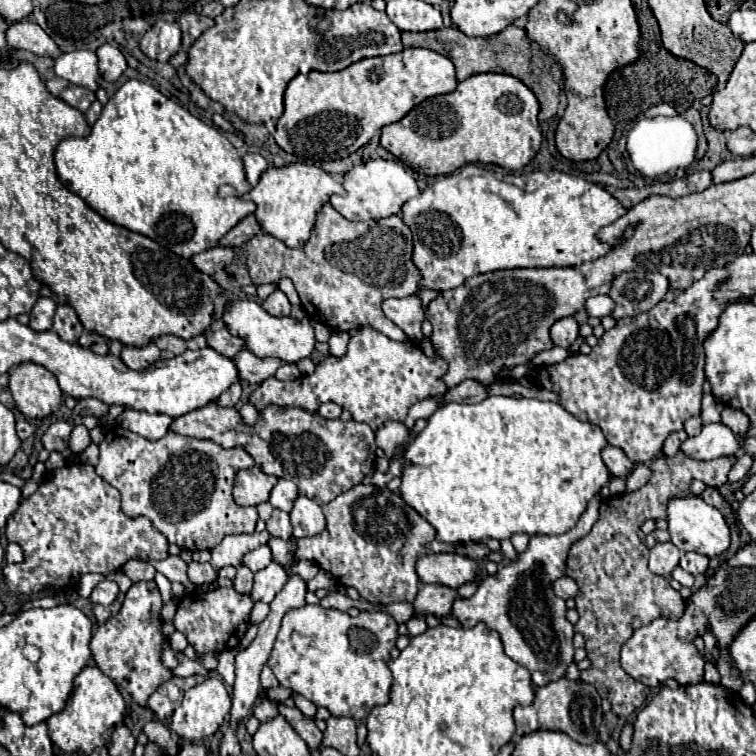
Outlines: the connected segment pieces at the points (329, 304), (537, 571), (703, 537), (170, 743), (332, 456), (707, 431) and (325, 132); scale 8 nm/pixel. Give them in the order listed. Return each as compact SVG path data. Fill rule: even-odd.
M324 203L316 215L312 235L304 247L290 249L282 241L278 241L276 237L268 235L268 233L254 235L242 247L246 251L246 265L248 265L248 273L252 277L252 283L254 285L278 283L280 277L290 277L298 295L300 295L302 307L312 321L322 323L334 331L350 331L350 329L358 329L360 325L372 325L376 331L384 333L386 337L390 337L394 341L408 339L404 335L404 331L400 327L396 327L390 319L384 319L384 313L380 311L380 303L384 299L408 297L420 289L418 287L420 271L416 271L416 267L412 263L412 233L402 223L400 215L360 223L360 221L344 219L330 203Z
M596 495L578 523L562 535L532 535L530 545L514 561L500 565L496 575L484 575L478 591L470 599L456 597L452 603L452 617L462 627L474 627L478 621L496 631L504 643L504 651L516 663L524 665L534 685L550 683L566 673L566 667L574 661L572 647L572 623L566 619L566 603L556 597L552 583L566 575L566 559L572 543L584 539L592 525L598 521L600 495Z
M690 495L690 497L672 497L668 501L668 509L666 509L668 517L668 533L670 533L670 541L682 551L696 551L702 553L706 557L720 557L728 545L730 545L730 529L728 523L724 519L724 515L714 507L708 505L702 497L698 495Z
M156 719L148 721L148 723L144 725L144 733L148 735L148 739L150 739L150 741L156 741L156 743L164 749L164 753L174 755L174 753L178 751L178 745L176 745L176 741L174 741L172 733L170 733L170 731L168 731L168 727L166 727L166 725L162 725L160 721L156 721Z
M210 401L200 409L180 415L170 429L186 437L210 439L226 449L242 447L266 475L292 479L298 485L298 491L318 505L326 505L340 493L358 485L374 469L376 457L375 432L369 425L324 419L302 407L268 405L260 411L254 425L244 425L234 407L222 407L216 401Z
M722 423L704 425L700 435L688 437L680 449L684 455L692 459L718 459L718 457L734 457L738 453L738 439L736 435Z
M404 49L386 57L370 57L336 73L310 71L308 75L296 75L284 93L284 115L276 123L274 139L286 151L310 163L322 163L342 159L364 147L376 131L400 121L410 109L428 97L452 93L456 89L454 63L432 49Z

